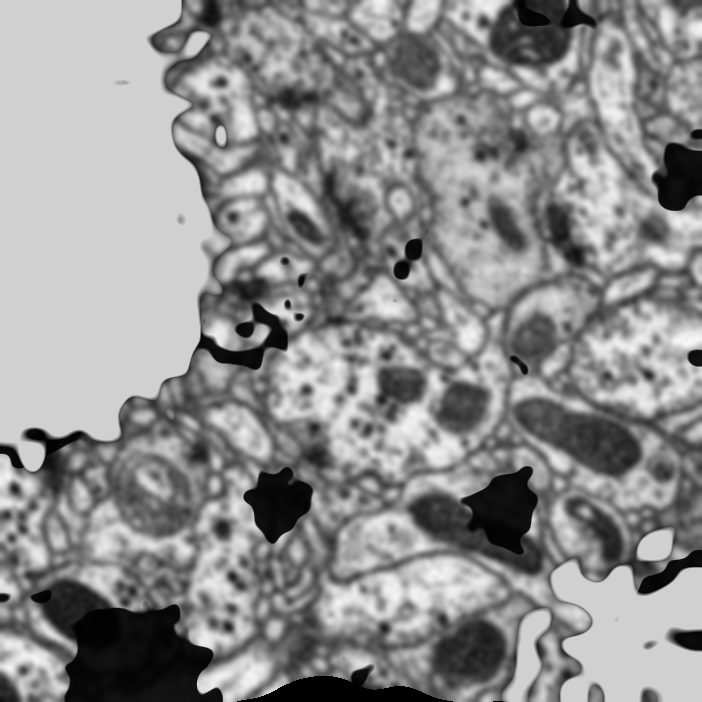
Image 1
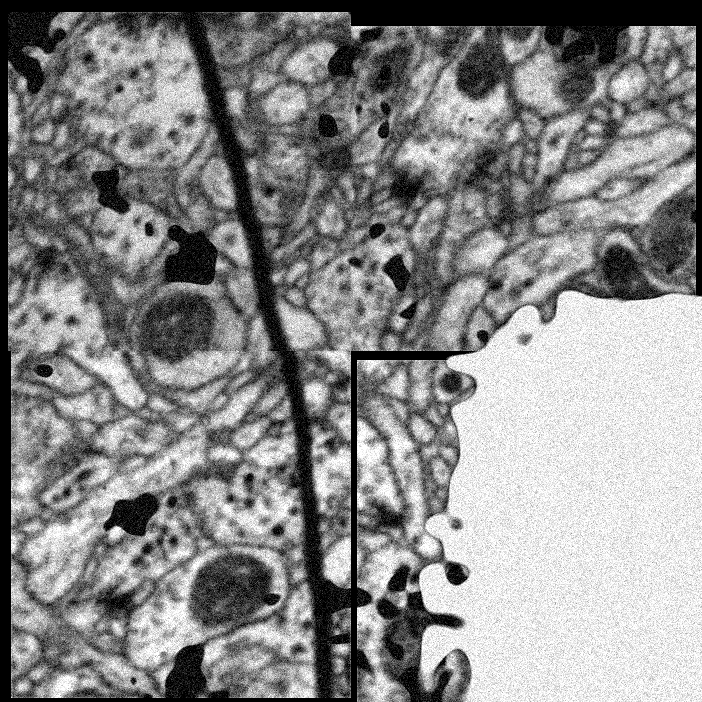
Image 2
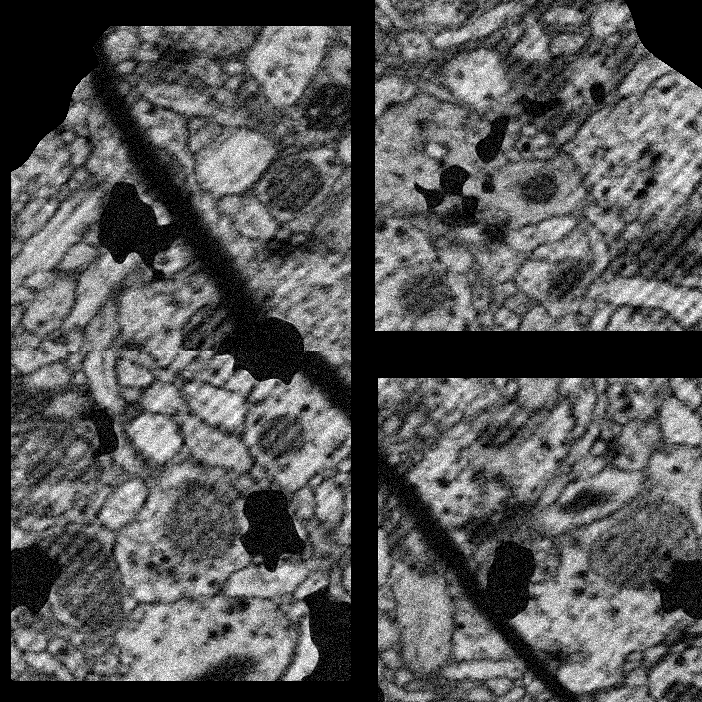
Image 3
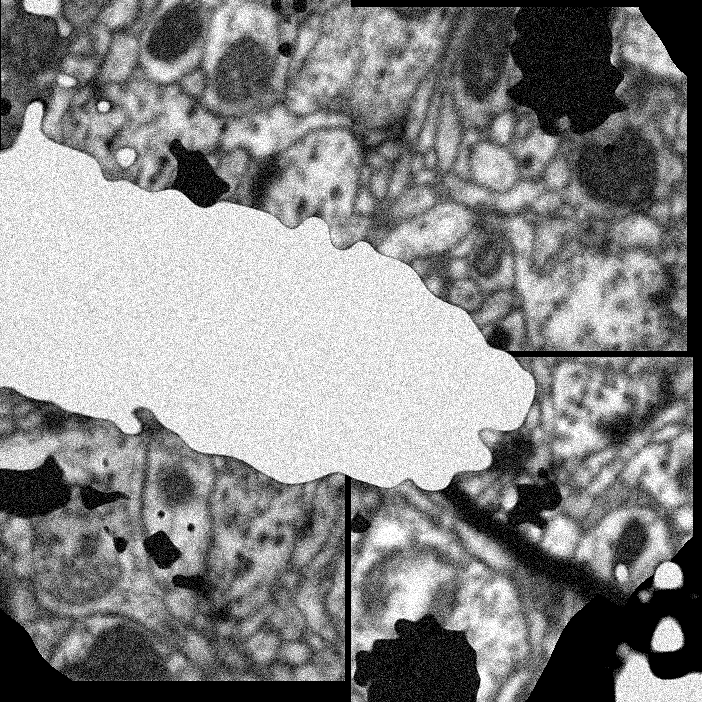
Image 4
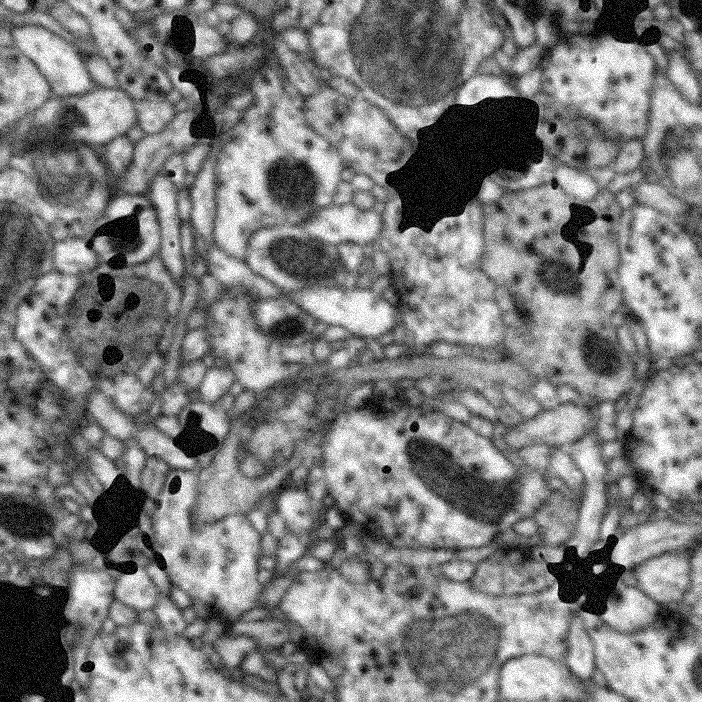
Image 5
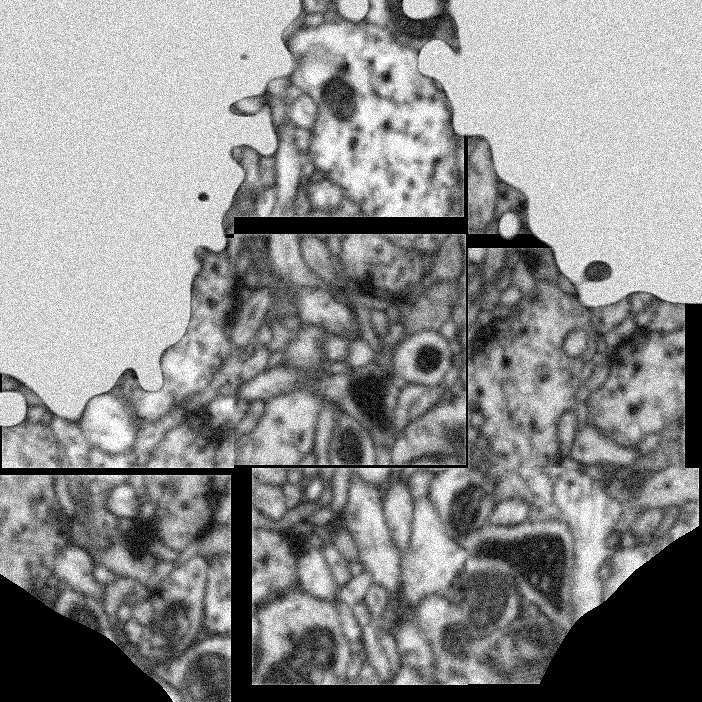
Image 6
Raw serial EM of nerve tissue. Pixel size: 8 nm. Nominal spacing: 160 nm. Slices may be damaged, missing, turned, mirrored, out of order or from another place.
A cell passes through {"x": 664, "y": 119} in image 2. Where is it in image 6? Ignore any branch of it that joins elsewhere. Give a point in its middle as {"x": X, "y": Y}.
{"x": 374, "y": 651}

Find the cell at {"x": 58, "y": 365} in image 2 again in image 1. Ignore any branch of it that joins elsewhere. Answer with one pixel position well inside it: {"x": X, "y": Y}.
{"x": 557, "y": 312}

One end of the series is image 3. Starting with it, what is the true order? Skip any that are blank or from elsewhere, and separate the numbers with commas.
3, 5, 1, 6, 2, 4

